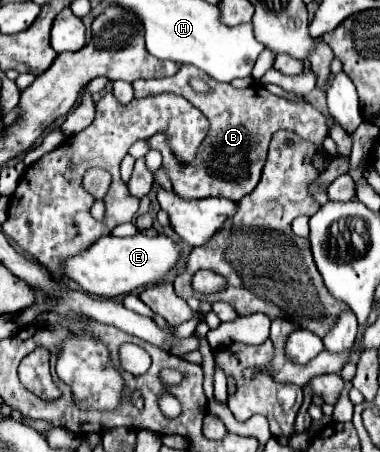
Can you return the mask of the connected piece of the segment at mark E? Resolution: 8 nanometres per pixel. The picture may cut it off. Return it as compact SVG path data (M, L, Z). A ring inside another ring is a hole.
M136 233L134 237L104 235L84 253L70 257L66 261L66 273L82 287L82 291L104 299L116 299L140 287L160 283L166 277L166 273L178 265L180 253L182 247L172 237L166 235L154 237L148 237L146 233Z

